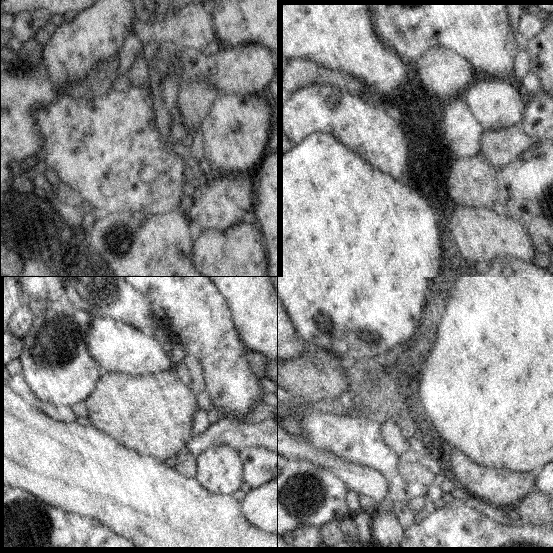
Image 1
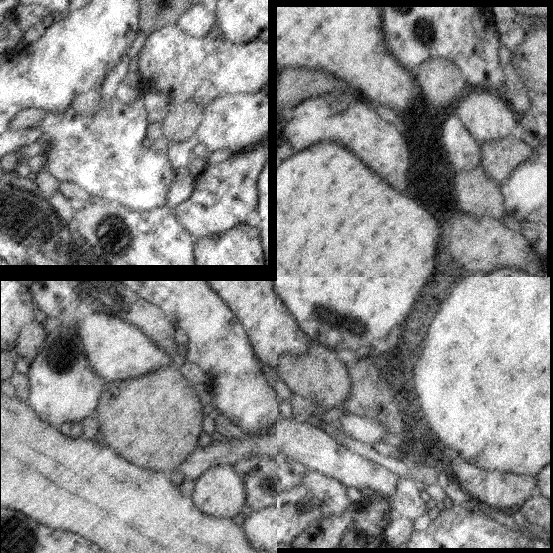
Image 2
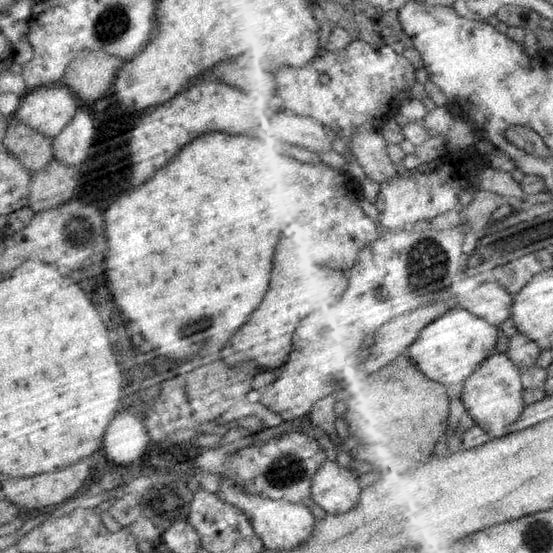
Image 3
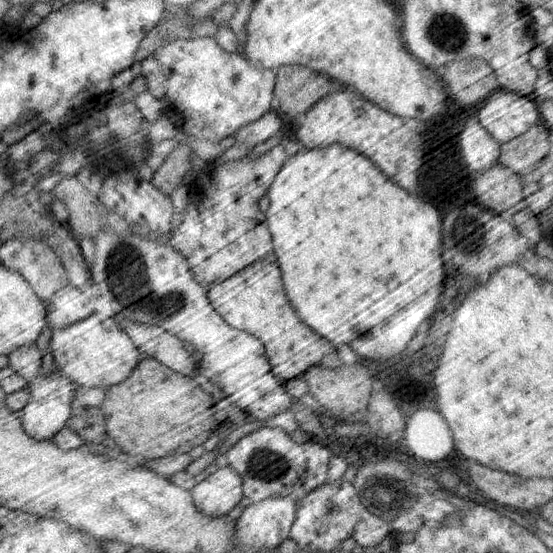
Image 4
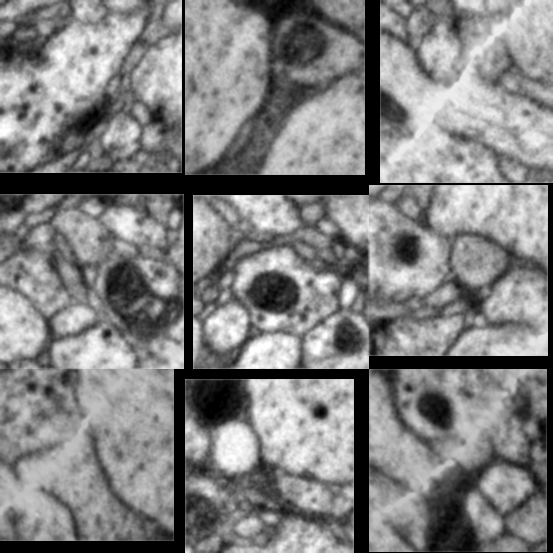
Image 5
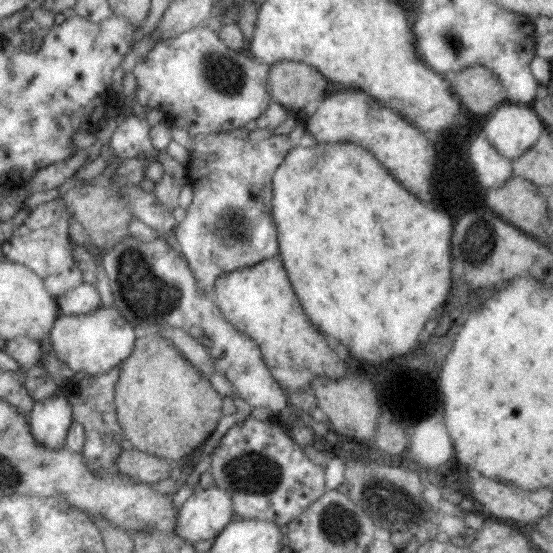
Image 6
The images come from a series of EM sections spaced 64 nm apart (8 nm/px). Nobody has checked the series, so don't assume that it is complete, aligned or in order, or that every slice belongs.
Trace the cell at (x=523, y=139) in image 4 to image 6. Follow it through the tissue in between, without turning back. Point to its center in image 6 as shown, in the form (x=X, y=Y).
(x=542, y=166)

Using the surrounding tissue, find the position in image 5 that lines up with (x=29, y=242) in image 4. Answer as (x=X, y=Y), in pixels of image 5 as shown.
(x=25, y=265)

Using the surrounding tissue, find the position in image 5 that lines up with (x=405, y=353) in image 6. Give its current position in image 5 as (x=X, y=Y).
(x=219, y=161)

